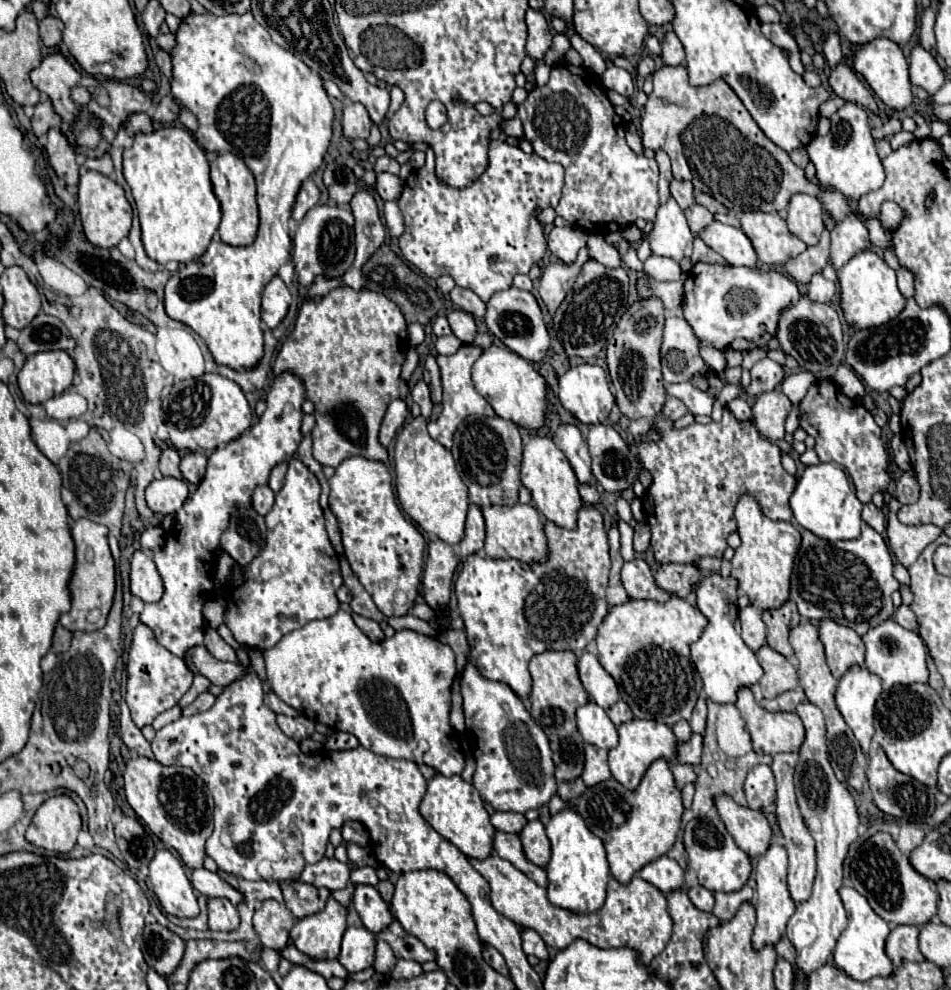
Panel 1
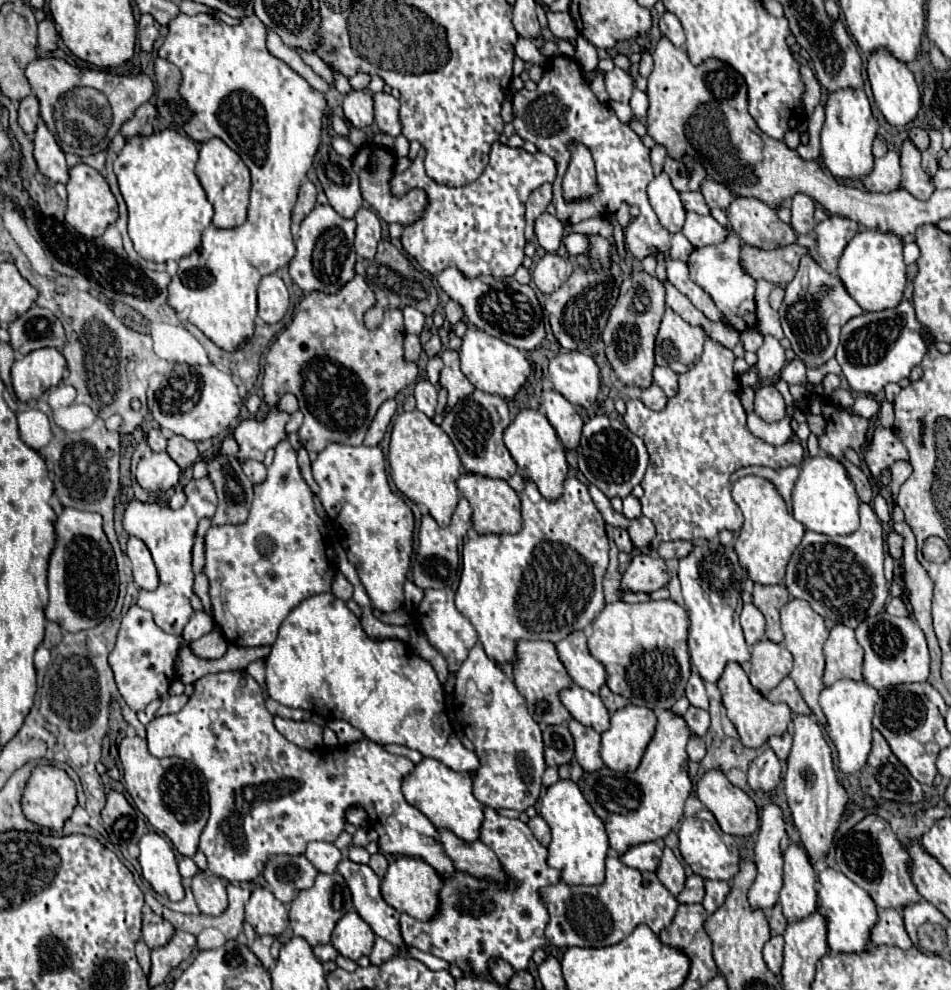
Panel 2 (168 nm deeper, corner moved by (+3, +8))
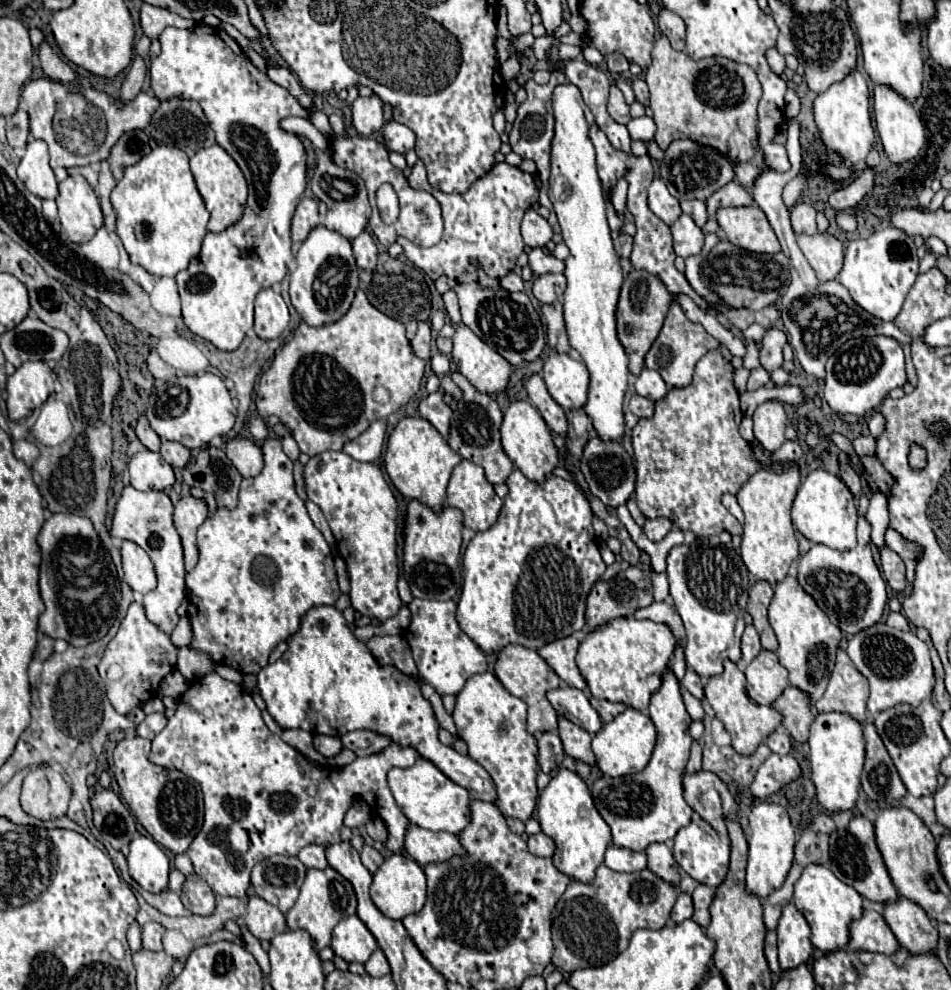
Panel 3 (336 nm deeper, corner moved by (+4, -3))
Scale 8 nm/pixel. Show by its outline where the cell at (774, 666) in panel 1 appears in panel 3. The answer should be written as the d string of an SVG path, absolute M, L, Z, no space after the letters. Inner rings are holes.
M761 651L747 667L747 693L759 705L771 705L789 685L787 669L779 663L773 651Z

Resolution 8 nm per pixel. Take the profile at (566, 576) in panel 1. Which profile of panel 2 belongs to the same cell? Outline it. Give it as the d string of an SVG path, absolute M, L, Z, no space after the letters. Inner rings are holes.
M568 476L564 480L564 492L558 500L546 500L540 492L538 486L530 480L524 478L524 490L518 494L520 496L520 514L522 514L522 528L516 534L474 534L470 536L470 540L464 544L462 550L462 576L460 576L460 586L456 590L456 608L472 622L472 626L476 628L480 642L486 650L486 654L496 660L496 662L512 662L516 658L516 642L518 640L556 640L560 642L562 638L566 638L570 632L576 630L584 630L588 624L592 624L592 620L596 618L596 614L604 608L604 594L602 594L602 576L608 568L608 536L604 530L604 518L598 512L598 508L594 506L586 484L582 484L576 476Z

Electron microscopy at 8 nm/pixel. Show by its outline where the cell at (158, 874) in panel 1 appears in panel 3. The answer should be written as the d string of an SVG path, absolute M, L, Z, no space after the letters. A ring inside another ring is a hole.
M137 837L129 845L127 865L131 877L149 893L163 893L169 885L169 859L151 837Z

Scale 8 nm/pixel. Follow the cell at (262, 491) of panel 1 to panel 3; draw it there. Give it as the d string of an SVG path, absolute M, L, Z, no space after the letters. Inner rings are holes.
M231 439L227 443L227 457L245 479L253 479L263 471L263 455L249 439Z

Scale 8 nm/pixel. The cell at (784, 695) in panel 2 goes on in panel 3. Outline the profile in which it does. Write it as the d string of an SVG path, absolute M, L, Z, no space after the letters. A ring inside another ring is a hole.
M789 685L773 703L773 709L783 715L783 725L795 741L807 741L809 727L813 723L813 713L809 697L803 691Z

